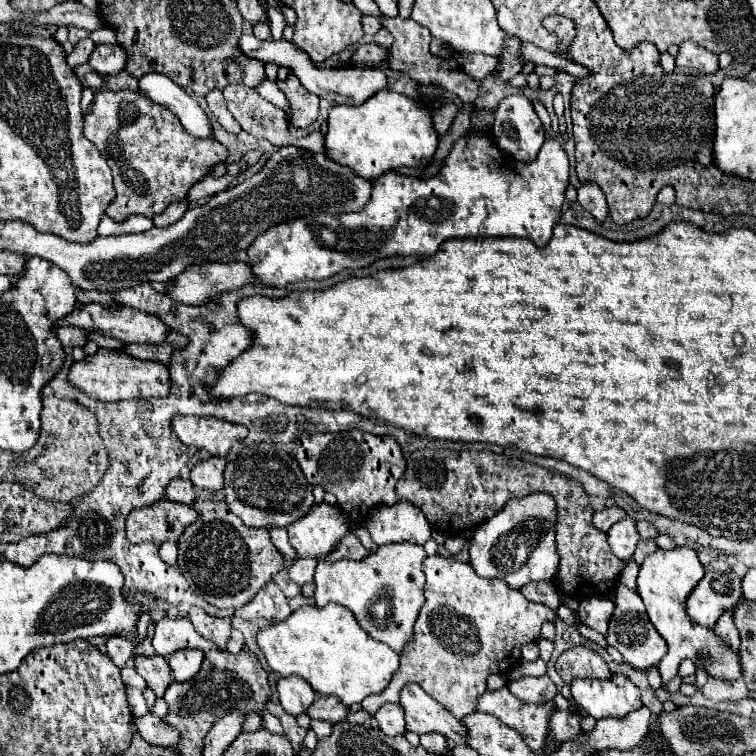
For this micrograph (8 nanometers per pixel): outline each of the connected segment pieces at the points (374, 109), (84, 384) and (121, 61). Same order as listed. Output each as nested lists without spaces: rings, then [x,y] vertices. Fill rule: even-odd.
[[[380,90],[372,98],[368,98],[362,106],[346,106],[336,104],[328,116],[328,134],[326,134],[326,156],[342,166],[348,166],[360,178],[378,178],[380,174],[400,168],[400,166],[428,166],[436,154],[438,132],[434,130],[432,114],[426,104],[416,102],[394,90]]]
[[[98,350],[96,356],[88,356],[80,362],[74,362],[68,378],[76,388],[84,390],[88,396],[96,400],[106,400],[106,402],[128,400],[128,398],[168,396],[172,386],[166,364],[152,362],[152,360],[150,362],[138,360],[124,352],[112,352],[112,350]]]
[[[102,44],[94,48],[88,62],[100,76],[116,76],[126,68],[128,54],[120,44]]]

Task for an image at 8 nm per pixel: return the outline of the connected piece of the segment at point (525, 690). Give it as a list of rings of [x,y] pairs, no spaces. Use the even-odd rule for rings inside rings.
[[[548,676],[518,678],[510,682],[508,688],[512,690],[512,694],[516,694],[524,702],[546,702],[558,694],[556,684]]]

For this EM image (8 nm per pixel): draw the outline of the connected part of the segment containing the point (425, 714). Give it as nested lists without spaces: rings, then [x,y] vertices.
[[[406,684],[400,694],[400,704],[406,712],[406,732],[440,732],[456,746],[468,744],[468,728],[464,726],[464,722],[454,718],[440,702],[430,698],[420,686]]]

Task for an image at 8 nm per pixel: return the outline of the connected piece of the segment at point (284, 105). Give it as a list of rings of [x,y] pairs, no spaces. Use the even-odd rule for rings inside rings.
[[[264,80],[260,86],[256,86],[256,90],[258,90],[258,94],[262,94],[262,98],[264,100],[268,100],[268,102],[272,102],[272,104],[276,104],[280,110],[284,110],[287,114],[287,121],[289,122],[289,104],[288,98],[284,96],[284,92],[278,88],[278,84],[276,82],[270,82],[270,80]]]

